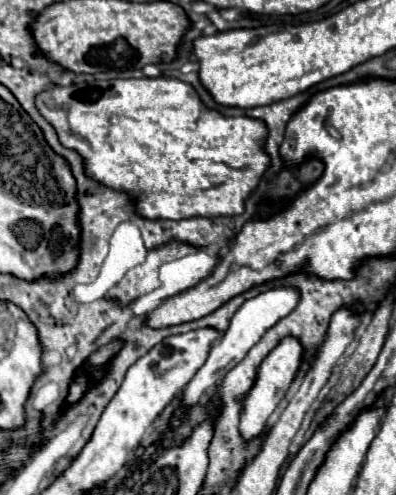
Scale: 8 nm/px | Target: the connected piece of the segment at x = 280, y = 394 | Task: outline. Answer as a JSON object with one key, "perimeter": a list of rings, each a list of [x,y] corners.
{"perimeter":[[[283,338],[281,344],[271,350],[271,354],[263,360],[261,368],[259,368],[259,376],[257,382],[253,384],[247,400],[245,400],[245,410],[241,414],[241,434],[245,440],[259,436],[265,430],[265,424],[269,420],[269,416],[275,412],[275,408],[283,402],[299,366],[301,366],[301,356],[303,356],[303,348],[295,338]]]}

